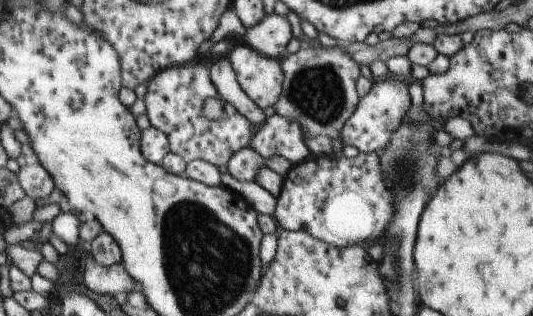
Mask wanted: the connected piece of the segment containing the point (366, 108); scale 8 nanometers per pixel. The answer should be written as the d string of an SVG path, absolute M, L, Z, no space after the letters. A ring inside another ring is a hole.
M385 79L372 83L367 95L358 98L353 113L345 120L340 131L342 145L355 147L358 153L380 152L389 143L389 137L395 133L395 129L401 123L401 117L409 107L409 96L403 82Z

